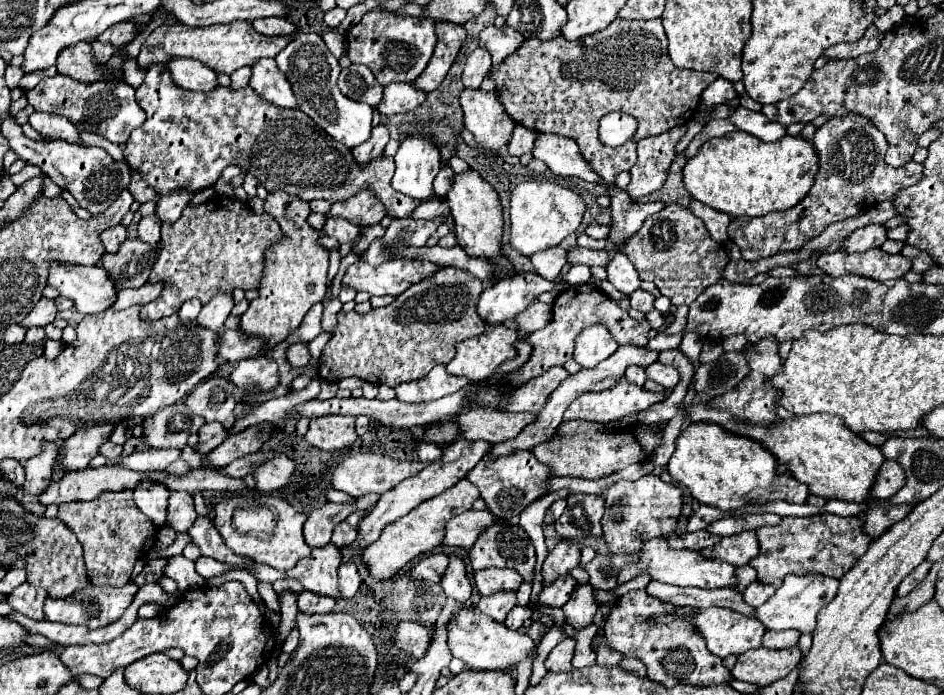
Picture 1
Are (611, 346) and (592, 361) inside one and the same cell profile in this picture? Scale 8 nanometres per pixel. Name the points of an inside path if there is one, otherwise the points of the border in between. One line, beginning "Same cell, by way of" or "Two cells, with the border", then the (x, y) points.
Same cell, by way of (601, 354)

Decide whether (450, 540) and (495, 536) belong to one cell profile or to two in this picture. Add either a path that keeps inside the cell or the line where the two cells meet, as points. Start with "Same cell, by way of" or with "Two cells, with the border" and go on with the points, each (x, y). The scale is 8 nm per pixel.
Two cells, with the border (469, 551), (477, 542), (479, 536), (482, 536), (487, 528), (490, 528), (499, 520)

